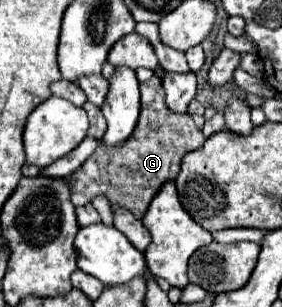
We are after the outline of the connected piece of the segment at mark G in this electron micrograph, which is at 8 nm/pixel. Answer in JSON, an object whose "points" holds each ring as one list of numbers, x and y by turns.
{"points":[[158,77,140,83,140,93,142,109,138,125,126,143,118,145,118,149,110,149,100,141,94,155,90,155,86,163,68,177,70,199,74,205,86,205,96,195,104,193,110,199,110,205,122,205,132,211,136,219,142,219,150,201,154,199,154,193,158,193,158,187,176,179,182,157,206,141,204,133,194,125,188,113,176,115,166,109,164,89]]}

